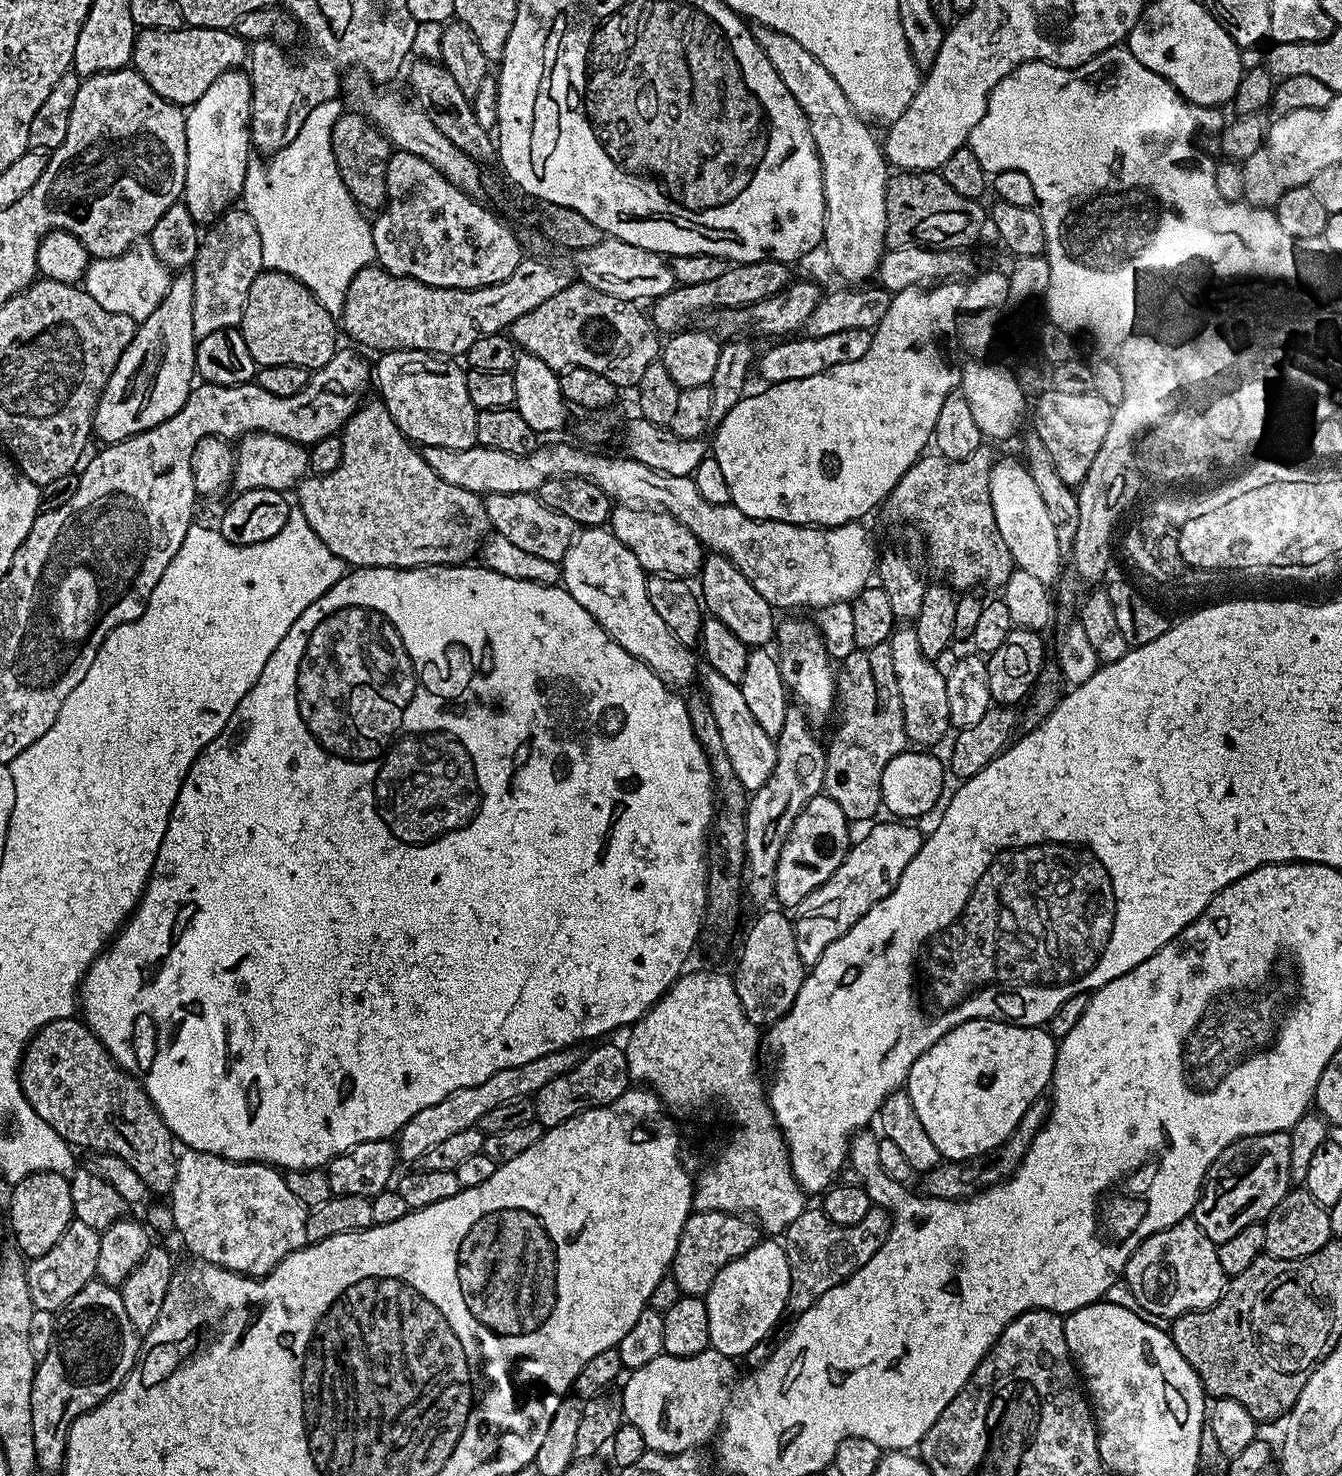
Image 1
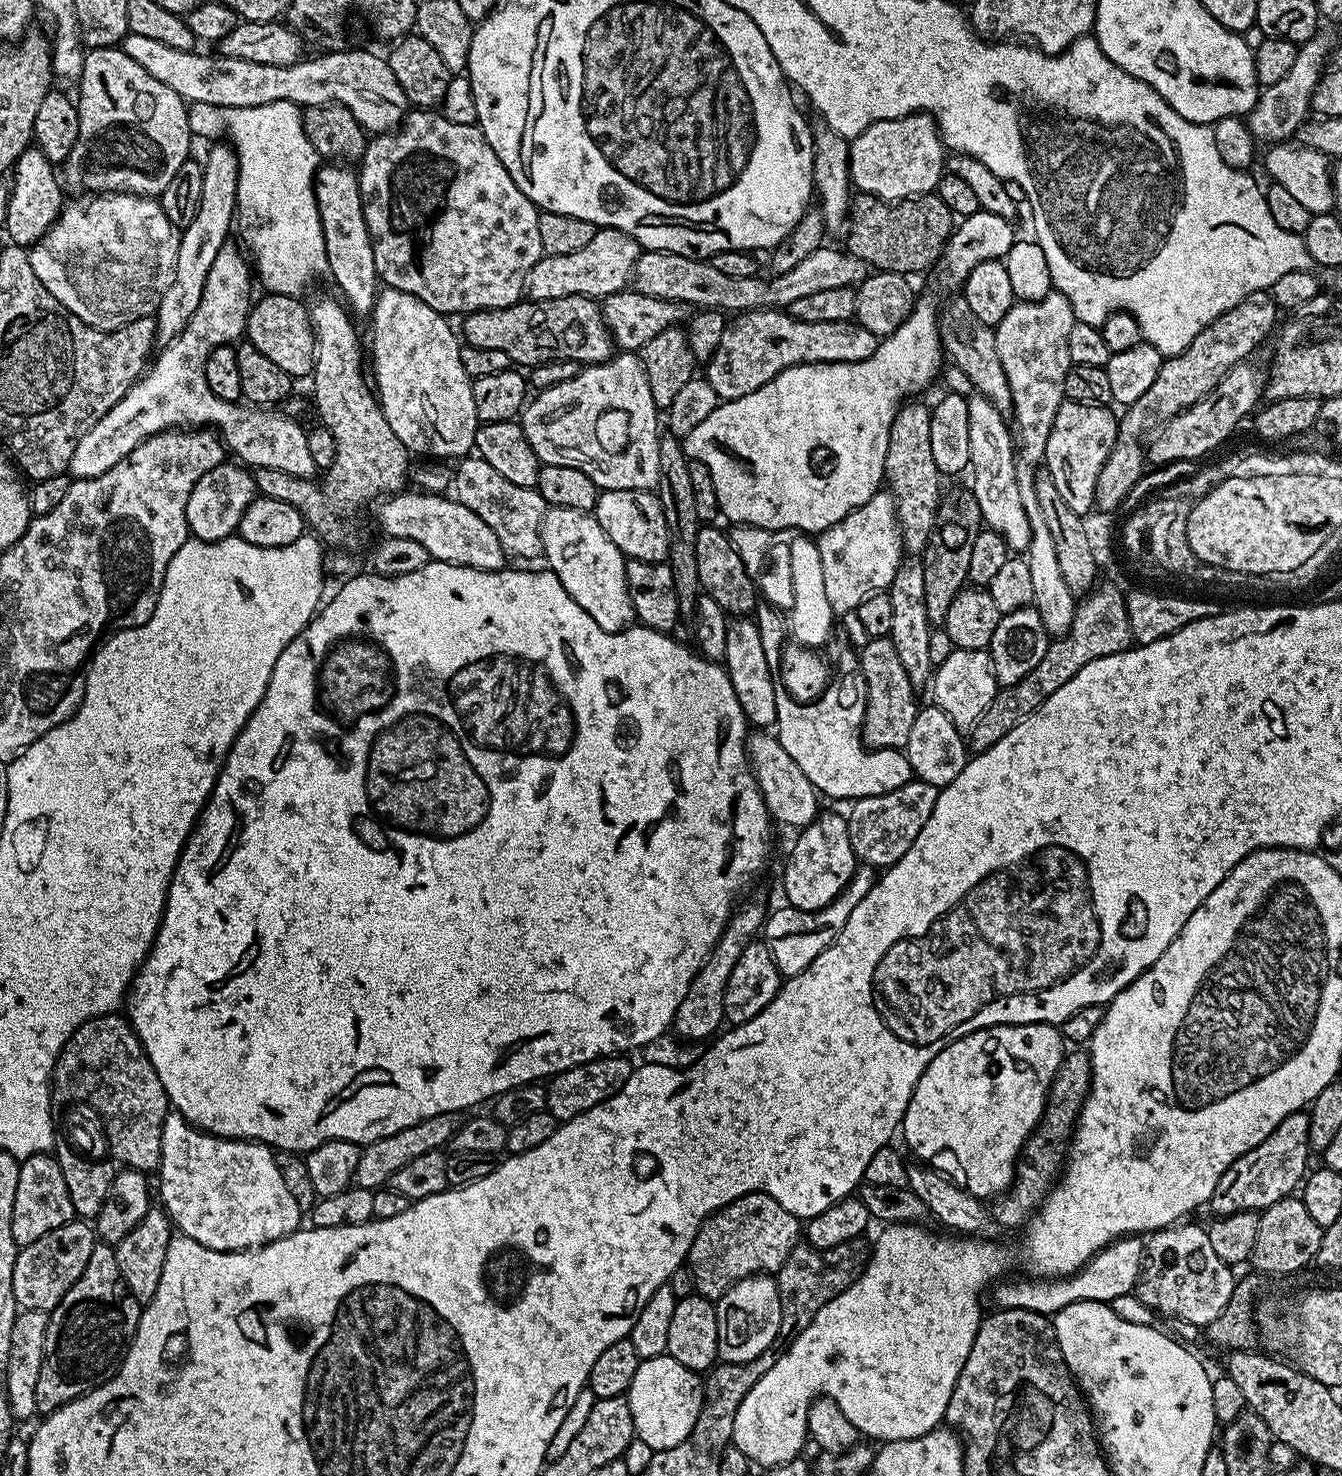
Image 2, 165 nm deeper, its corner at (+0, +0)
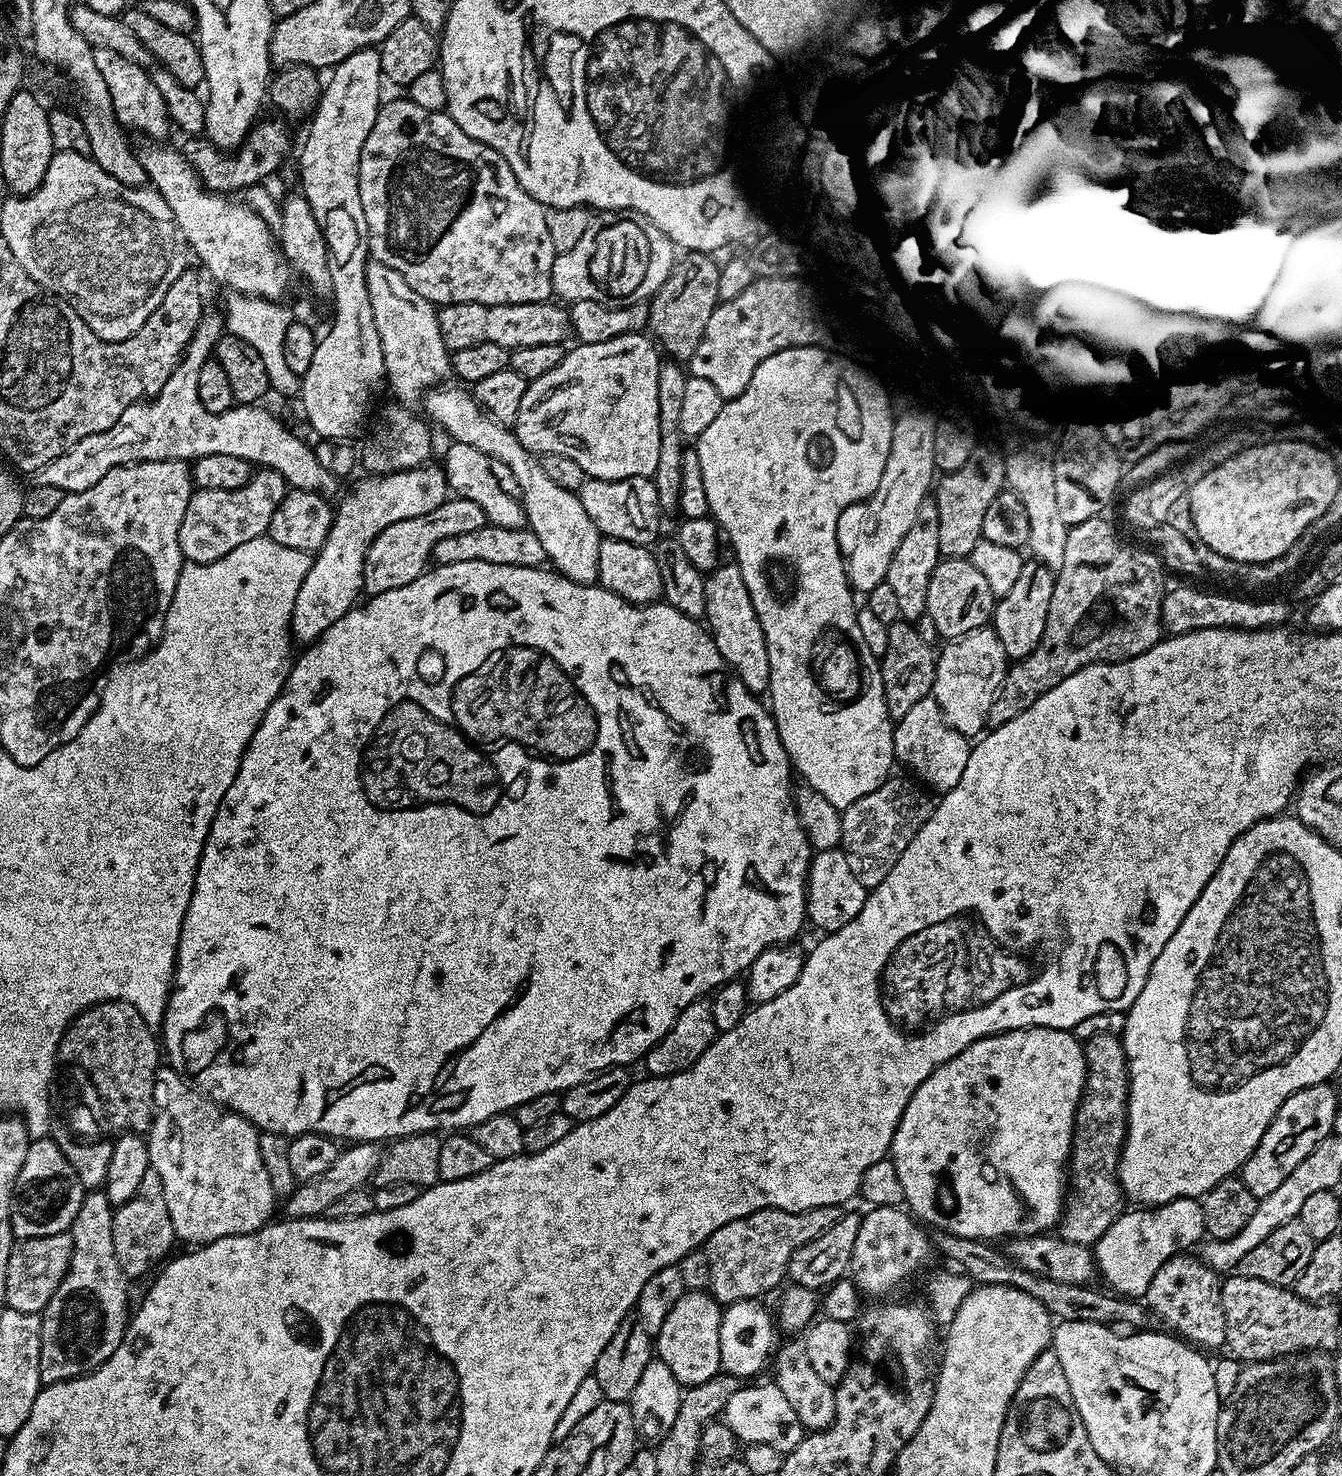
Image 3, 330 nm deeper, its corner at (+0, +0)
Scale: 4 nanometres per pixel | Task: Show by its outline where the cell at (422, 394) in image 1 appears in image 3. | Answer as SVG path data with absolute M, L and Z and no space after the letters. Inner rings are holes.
M369 259L365 280L370 310L374 310L374 326L378 326L378 338L382 338L387 387L392 387L400 396L423 397L450 372L450 353L442 342L442 330L438 330L437 305L410 290L398 270L390 270L390 266L377 260Z

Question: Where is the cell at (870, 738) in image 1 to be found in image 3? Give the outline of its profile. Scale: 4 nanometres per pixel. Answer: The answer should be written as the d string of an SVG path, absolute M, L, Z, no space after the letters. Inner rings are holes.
M897 622L888 625L886 654L879 661L878 680L880 676L879 687L884 694L886 710L893 721L897 722L905 718L918 702L931 697L936 658L937 653L933 645L922 642L922 638L918 638L918 630L913 623Z

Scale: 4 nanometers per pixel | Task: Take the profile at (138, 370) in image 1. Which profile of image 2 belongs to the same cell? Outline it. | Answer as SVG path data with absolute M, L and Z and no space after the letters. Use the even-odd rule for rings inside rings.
M231 143L216 144L208 152L208 157L203 157L202 167L202 194L198 202L198 210L190 222L180 232L180 245L178 246L178 266L174 274L174 282L170 282L170 290L162 294L162 302L156 307L156 339L161 345L166 345L181 332L190 322L194 310L198 310L198 302L202 302L202 290L206 287L206 274L210 274L210 266L214 266L214 258L218 258L218 250L229 243L228 231L233 231L236 220L236 199L238 198L238 178L240 177L240 157L236 155Z

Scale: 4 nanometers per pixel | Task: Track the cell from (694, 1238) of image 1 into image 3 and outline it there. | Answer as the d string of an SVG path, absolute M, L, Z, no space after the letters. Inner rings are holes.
M835 1204L811 1208L809 1212L763 1208L734 1222L726 1222L726 1226L718 1226L702 1245L710 1261L710 1295L727 1306L739 1300L764 1298L767 1292L775 1293L785 1283L794 1250L830 1230L841 1215L841 1209Z

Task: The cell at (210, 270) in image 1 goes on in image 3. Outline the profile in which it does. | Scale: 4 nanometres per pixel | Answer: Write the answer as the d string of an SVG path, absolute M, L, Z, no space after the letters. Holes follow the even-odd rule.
M218 315L200 317L192 341L180 364L166 378L156 396L130 406L110 430L82 438L66 454L54 458L38 473L39 483L58 486L64 493L81 492L112 468L121 464L137 464L139 460L182 460L191 462L206 454L234 454L253 466L277 472L289 489L298 492L329 494L338 484L330 470L322 470L311 443L295 436L278 417L264 406L234 406L222 414L210 414L198 402L198 370L213 355L216 343L225 335L225 321Z

